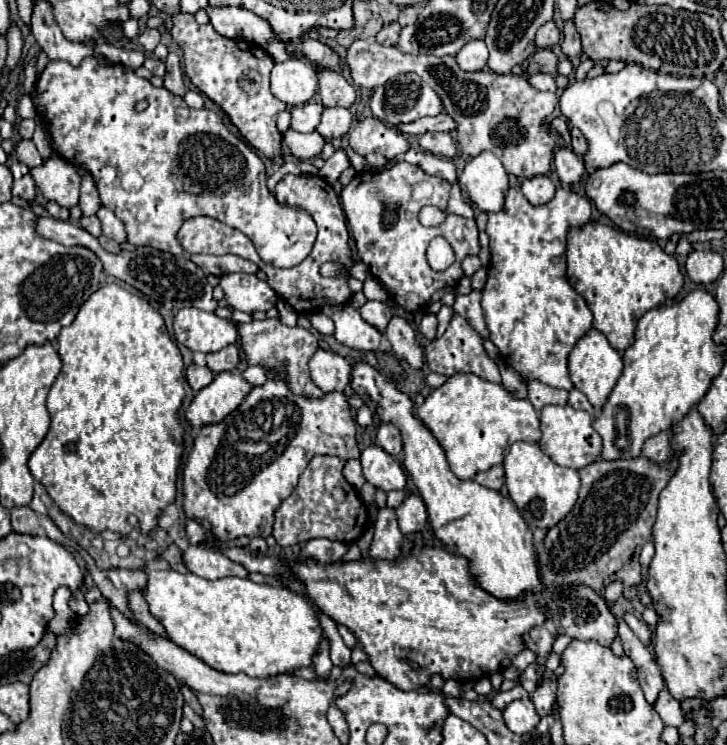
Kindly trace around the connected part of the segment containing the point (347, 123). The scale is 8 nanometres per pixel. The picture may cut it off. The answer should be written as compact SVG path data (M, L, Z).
M325 108L321 116L321 124L317 126L317 132L327 140L341 138L351 128L351 122L353 122L353 116L347 108Z

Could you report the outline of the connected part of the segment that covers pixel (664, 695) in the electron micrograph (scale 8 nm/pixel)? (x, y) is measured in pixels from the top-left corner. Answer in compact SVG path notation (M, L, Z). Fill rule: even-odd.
M661 690L661 696L657 698L655 710L661 716L661 720L665 722L665 726L675 726L677 728L685 722L685 716L683 716L683 710L681 710L679 702L667 690Z

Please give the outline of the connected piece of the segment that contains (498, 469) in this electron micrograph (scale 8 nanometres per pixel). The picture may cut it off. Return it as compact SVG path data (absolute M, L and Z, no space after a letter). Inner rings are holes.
M493 466L489 472L479 472L475 476L475 482L491 488L491 490L501 490L505 484L505 474L503 474L503 466Z

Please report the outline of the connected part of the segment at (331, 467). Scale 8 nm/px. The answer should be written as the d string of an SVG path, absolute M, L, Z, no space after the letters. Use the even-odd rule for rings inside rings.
M315 456L305 472L299 476L299 484L293 490L293 494L281 502L281 506L275 510L275 524L273 524L273 536L279 546L295 546L313 538L329 538L329 540L339 540L345 544L353 544L359 540L359 536L365 532L369 524L369 514L363 504L363 500L357 496L359 492L343 478L341 470L345 466L345 460L337 456Z

